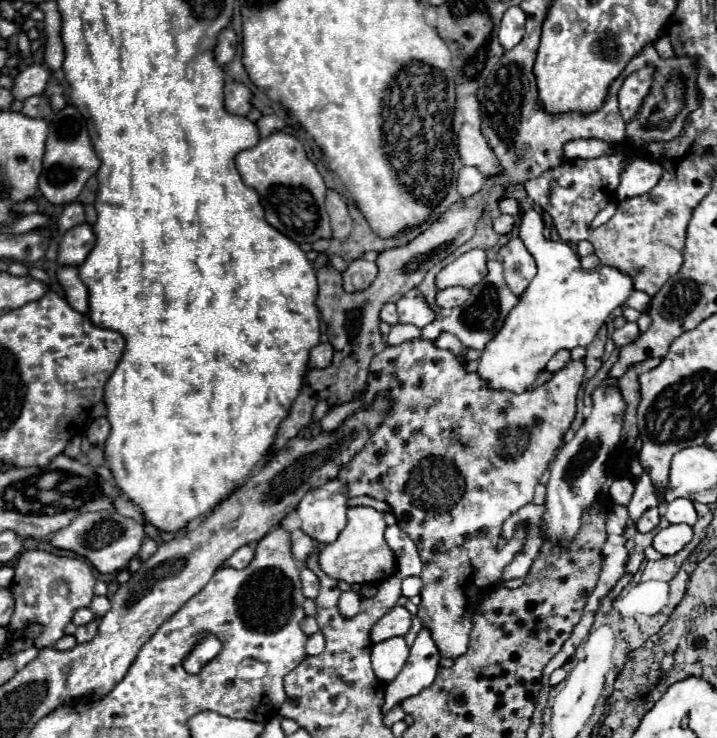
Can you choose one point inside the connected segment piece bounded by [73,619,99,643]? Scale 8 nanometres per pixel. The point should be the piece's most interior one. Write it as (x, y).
(83, 634)

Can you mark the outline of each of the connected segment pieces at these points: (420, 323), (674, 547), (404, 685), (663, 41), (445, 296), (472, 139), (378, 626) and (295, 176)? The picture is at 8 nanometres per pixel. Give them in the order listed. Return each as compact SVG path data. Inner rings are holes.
M415 291L403 295L397 301L397 311L399 311L399 323L411 323L419 329L423 329L427 323L431 323L435 319L433 309Z
M681 523L681 525L669 525L667 529L661 529L659 533L655 533L651 545L661 555L675 555L691 539L693 539L693 529L685 523Z
M421 629L417 633L415 643L409 649L409 659L407 659L403 671L385 687L383 715L387 715L403 699L427 689L437 675L439 659L441 657L431 639L431 633L427 629Z
M663 35L663 37L659 37L659 39L655 41L655 49L657 49L657 53L659 53L663 59L677 57L677 53L673 51L673 47L671 47L671 41L669 41L669 37L667 37L667 35Z
M449 287L449 289L437 293L435 305L441 309L453 309L453 307L461 305L463 301L467 301L469 295L471 295L471 291L465 287Z
M463 125L461 131L457 133L457 137L459 137L457 149L459 149L459 157L461 157L463 165L477 167L485 177L503 173L503 167L501 167L497 155L487 145L487 141L479 129L475 129L471 125Z
M393 607L383 619L379 619L371 629L371 641L381 643L391 637L403 637L411 629L411 615L405 607Z
M277 131L265 139L259 139L255 147L235 155L235 165L243 183L259 193L265 219L271 227L295 243L331 239L329 215L325 211L327 187L315 165L307 159L303 145L293 135Z

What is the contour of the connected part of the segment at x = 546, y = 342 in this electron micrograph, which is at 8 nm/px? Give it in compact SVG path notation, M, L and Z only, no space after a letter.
M535 209L523 211L519 215L519 237L525 243L527 251L535 257L537 261L537 275L533 277L533 281L529 283L529 287L521 293L519 303L511 309L511 313L507 315L501 331L495 335L495 339L491 339L491 343L487 343L487 347L481 351L479 357L479 367L477 367L477 375L487 381L487 387L495 389L495 391L511 391L511 393L525 393L533 381L537 379L537 375L545 369L547 361L561 349L573 349L573 347L587 347L597 331L601 329L601 325L607 321L607 317L611 315L611 311L619 305L623 305L627 301L627 297L633 293L633 283L631 277L621 273L619 269L601 265L597 269L583 269L579 263L577 253L567 245L567 243L555 243L555 241L547 241L543 237L543 219Z

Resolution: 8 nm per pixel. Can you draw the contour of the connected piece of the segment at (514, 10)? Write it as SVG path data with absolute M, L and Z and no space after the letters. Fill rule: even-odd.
M509 7L499 27L499 43L503 49L513 49L525 35L525 13L519 7Z

